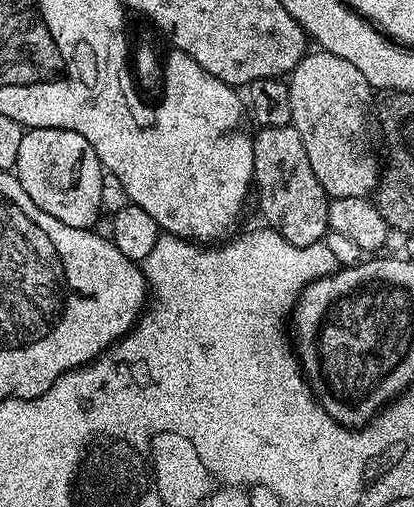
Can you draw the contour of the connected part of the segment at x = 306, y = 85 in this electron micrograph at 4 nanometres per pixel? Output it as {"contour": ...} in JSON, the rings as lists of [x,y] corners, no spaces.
{"contour":[[[312,50],[303,56],[303,60],[294,67],[287,83],[289,89],[289,105],[291,106],[291,126],[301,133],[301,141],[305,145],[305,153],[309,153],[309,165],[313,165],[313,173],[317,173],[317,181],[325,189],[331,199],[341,197],[368,198],[379,185],[381,163],[375,160],[371,147],[367,144],[367,126],[373,123],[373,89],[369,81],[357,68],[344,61],[342,57],[333,57],[328,51]]]}

